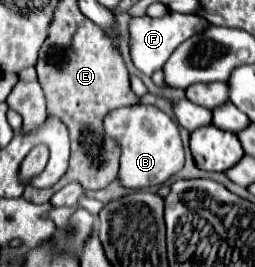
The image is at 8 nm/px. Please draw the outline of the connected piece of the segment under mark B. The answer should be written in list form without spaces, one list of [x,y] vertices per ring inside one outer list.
[[[137,104],[131,108],[119,108],[105,118],[105,132],[121,146],[121,170],[119,180],[125,188],[147,188],[167,182],[185,164],[185,150],[179,136],[177,122],[155,106]]]

